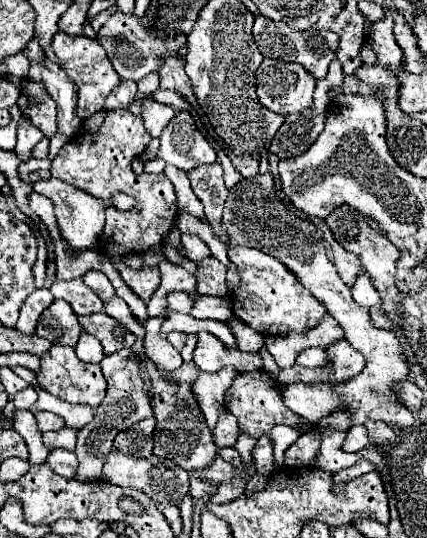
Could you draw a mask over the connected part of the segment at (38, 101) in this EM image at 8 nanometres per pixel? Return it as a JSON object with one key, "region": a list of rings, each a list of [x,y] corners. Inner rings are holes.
{"region":[[[27,81],[21,87],[21,95],[25,95],[19,99],[21,113],[25,117],[29,117],[33,123],[37,123],[41,127],[41,131],[45,131],[47,137],[51,137],[57,127],[55,101],[43,91],[43,87],[39,87],[31,81]]]}

